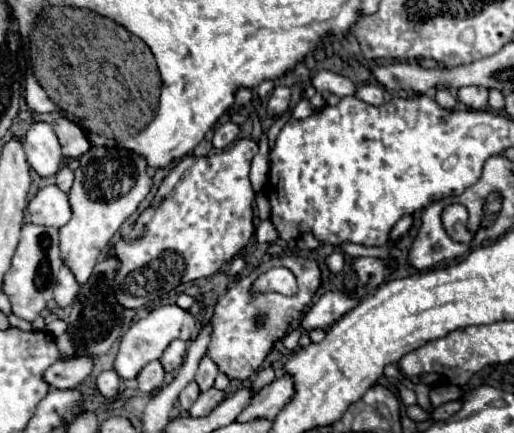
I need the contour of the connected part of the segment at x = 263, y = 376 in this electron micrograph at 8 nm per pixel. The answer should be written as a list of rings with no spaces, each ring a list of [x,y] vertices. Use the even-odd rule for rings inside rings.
[[[271,367],[261,369],[261,371],[255,375],[255,379],[251,381],[251,393],[257,393],[259,389],[263,389],[263,387],[271,385],[271,381],[273,381],[273,379],[275,379],[275,375],[273,375],[273,369],[271,369]]]

